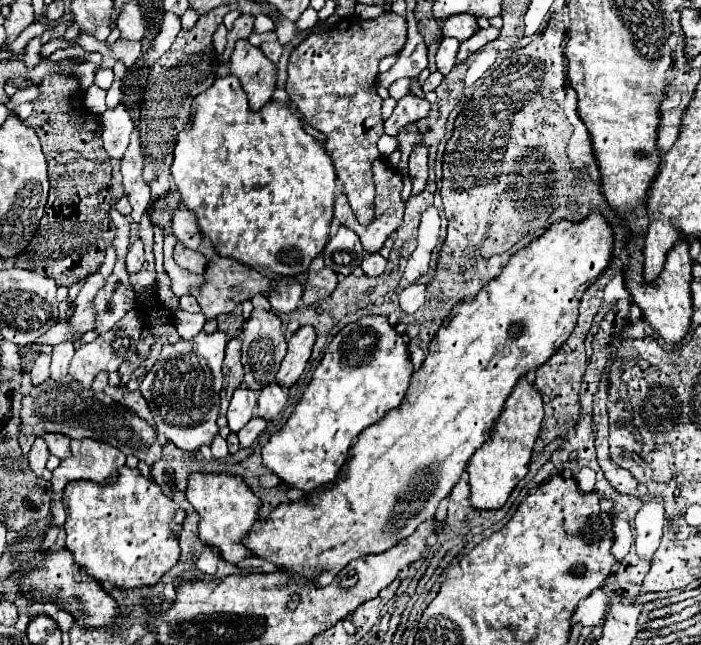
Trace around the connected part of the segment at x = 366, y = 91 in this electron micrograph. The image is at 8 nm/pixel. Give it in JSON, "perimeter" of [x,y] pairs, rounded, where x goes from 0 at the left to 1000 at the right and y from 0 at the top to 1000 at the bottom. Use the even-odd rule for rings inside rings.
{"perimeter":[[[548,17],[542,26],[536,29],[514,29],[511,23],[499,23],[494,29],[485,29],[476,42],[459,48],[459,51],[448,51],[442,54],[437,64],[431,64],[414,88],[411,98],[411,126],[408,126],[408,144],[414,150],[414,160],[422,166],[422,172],[431,178],[431,184],[445,194],[448,200],[454,200],[456,206],[465,209],[465,237],[474,243],[476,262],[482,278],[488,281],[491,299],[496,302],[499,321],[508,333],[508,340],[519,349],[525,349],[531,343],[531,330],[534,330],[534,302],[536,302],[536,290],[534,290],[534,278],[531,278],[531,253],[542,243],[539,237],[539,216],[545,212],[545,181],[542,181],[542,166],[545,166],[545,153],[536,144],[536,116],[539,116],[539,98],[553,88],[562,85],[573,76],[579,64],[579,29],[559,20],[559,17]]]}

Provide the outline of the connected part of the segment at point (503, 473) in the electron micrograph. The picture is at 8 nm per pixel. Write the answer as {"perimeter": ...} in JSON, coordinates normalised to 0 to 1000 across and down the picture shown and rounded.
{"perimeter":[[[750,584],[742,588],[742,597],[733,600],[733,609],[722,619],[719,634],[713,647],[708,650],[708,659],[702,665],[699,681],[676,702],[676,709],[668,718],[668,749],[670,749],[670,783],[679,789],[713,789],[719,786],[722,774],[733,761],[742,743],[753,733],[753,718],[759,709],[759,693],[770,668],[776,637],[773,637],[773,616],[767,603],[750,591]]]}

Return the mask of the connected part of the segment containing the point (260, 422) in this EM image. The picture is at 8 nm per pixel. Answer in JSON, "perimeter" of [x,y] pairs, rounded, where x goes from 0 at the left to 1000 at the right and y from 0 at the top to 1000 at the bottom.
{"perimeter":[[[371,647],[357,650],[357,653],[340,668],[342,693],[357,693],[357,690],[368,681],[368,674],[377,668],[377,662],[379,662],[379,653],[377,653],[377,650],[371,650]]]}

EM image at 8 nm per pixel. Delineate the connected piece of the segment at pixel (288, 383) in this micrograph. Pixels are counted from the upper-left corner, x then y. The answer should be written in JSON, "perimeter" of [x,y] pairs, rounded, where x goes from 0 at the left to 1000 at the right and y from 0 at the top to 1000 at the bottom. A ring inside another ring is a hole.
{"perimeter":[[[445,504],[428,507],[411,526],[411,547],[402,557],[399,572],[394,578],[394,594],[402,603],[411,603],[411,600],[417,600],[425,591],[425,584],[437,572],[437,563],[442,557],[445,538],[448,538],[448,529],[451,529],[451,513],[445,510]]]}

